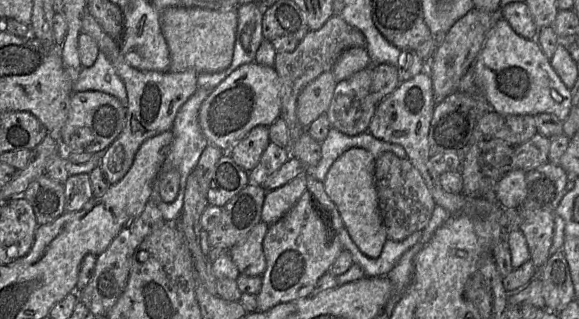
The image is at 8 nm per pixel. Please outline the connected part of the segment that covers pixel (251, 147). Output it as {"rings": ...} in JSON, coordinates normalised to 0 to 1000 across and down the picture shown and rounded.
{"rings":[[[444,392],[390,480],[430,539],[444,520],[465,445],[465,395]]]}

